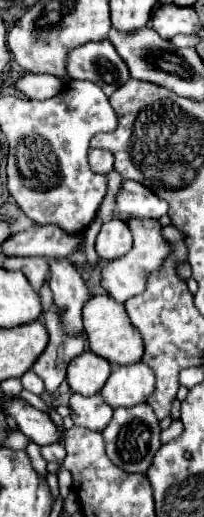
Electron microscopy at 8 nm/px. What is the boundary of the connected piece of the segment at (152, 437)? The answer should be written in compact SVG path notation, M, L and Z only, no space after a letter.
M139 404L139 406L133 406L133 408L117 408L115 414L113 414L113 420L103 430L107 456L113 464L123 468L125 472L147 472L151 468L155 452L161 446L159 434L161 434L159 420L155 418L151 406Z

